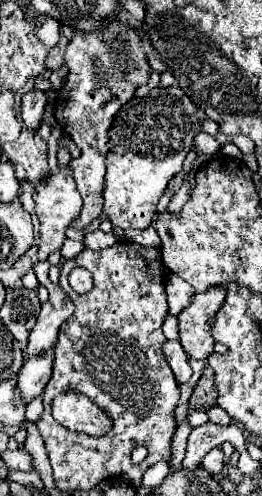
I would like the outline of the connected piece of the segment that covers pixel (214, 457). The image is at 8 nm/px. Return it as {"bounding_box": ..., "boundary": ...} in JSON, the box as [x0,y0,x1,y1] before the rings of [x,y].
{"bounding_box":[201,446,223,474],"boundary":[[[217,446],[211,452],[207,452],[201,466],[211,474],[221,474],[221,468],[223,468],[223,452],[221,452],[221,448]]]}

